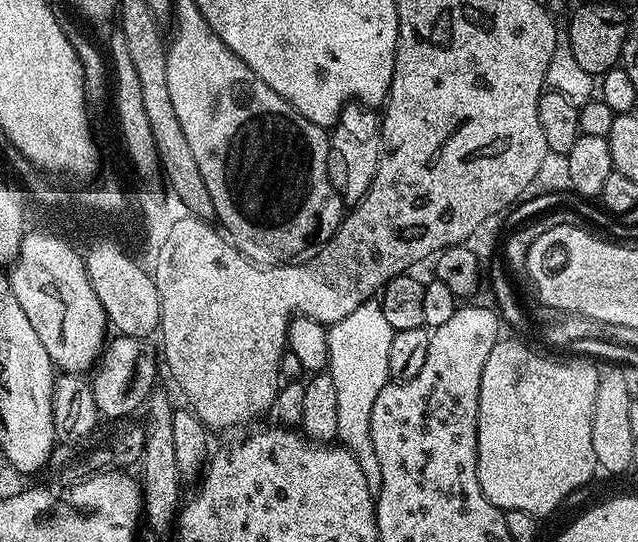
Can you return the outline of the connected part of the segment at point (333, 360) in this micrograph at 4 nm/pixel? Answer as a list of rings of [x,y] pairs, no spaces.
[[[373,298],[362,302],[362,306],[358,306],[358,310],[354,310],[354,314],[346,314],[346,318],[342,318],[338,323],[328,328],[328,367],[327,375],[334,378],[334,390],[338,394],[338,430],[336,431],[339,443],[346,449],[350,450],[350,454],[354,454],[354,458],[358,458],[358,466],[362,466],[362,475],[366,478],[366,486],[370,486],[372,493],[379,493],[382,486],[382,469],[378,463],[378,454],[374,454],[374,438],[370,438],[370,414],[374,414],[374,401],[378,398],[378,394],[382,394],[382,390],[390,383],[388,371],[390,370],[390,342],[392,341],[392,327],[390,322],[386,322],[386,314],[382,314],[382,306],[379,299]]]

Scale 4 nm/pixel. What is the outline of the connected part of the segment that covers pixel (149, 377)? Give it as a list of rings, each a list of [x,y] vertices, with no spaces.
[[[119,334],[113,337],[91,373],[90,385],[97,413],[101,417],[109,416],[109,421],[115,422],[130,417],[128,415],[151,394],[152,388],[157,387],[158,356],[152,353],[147,339]]]

